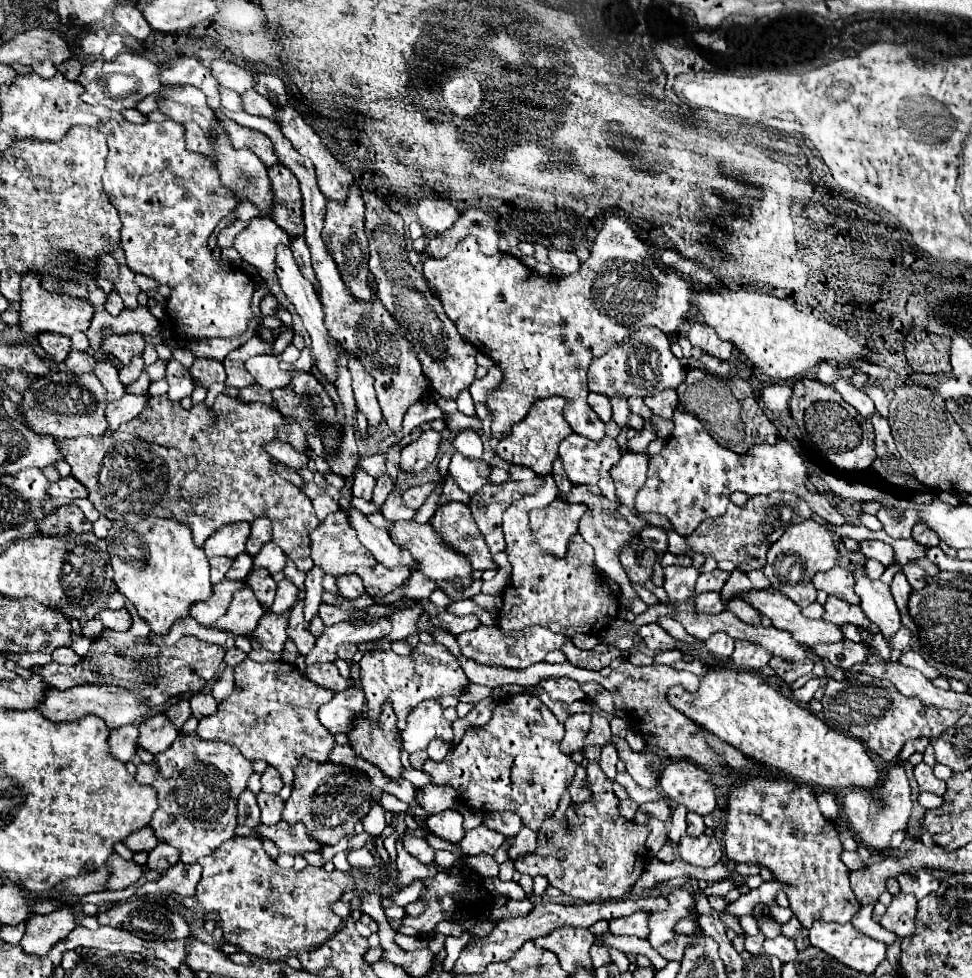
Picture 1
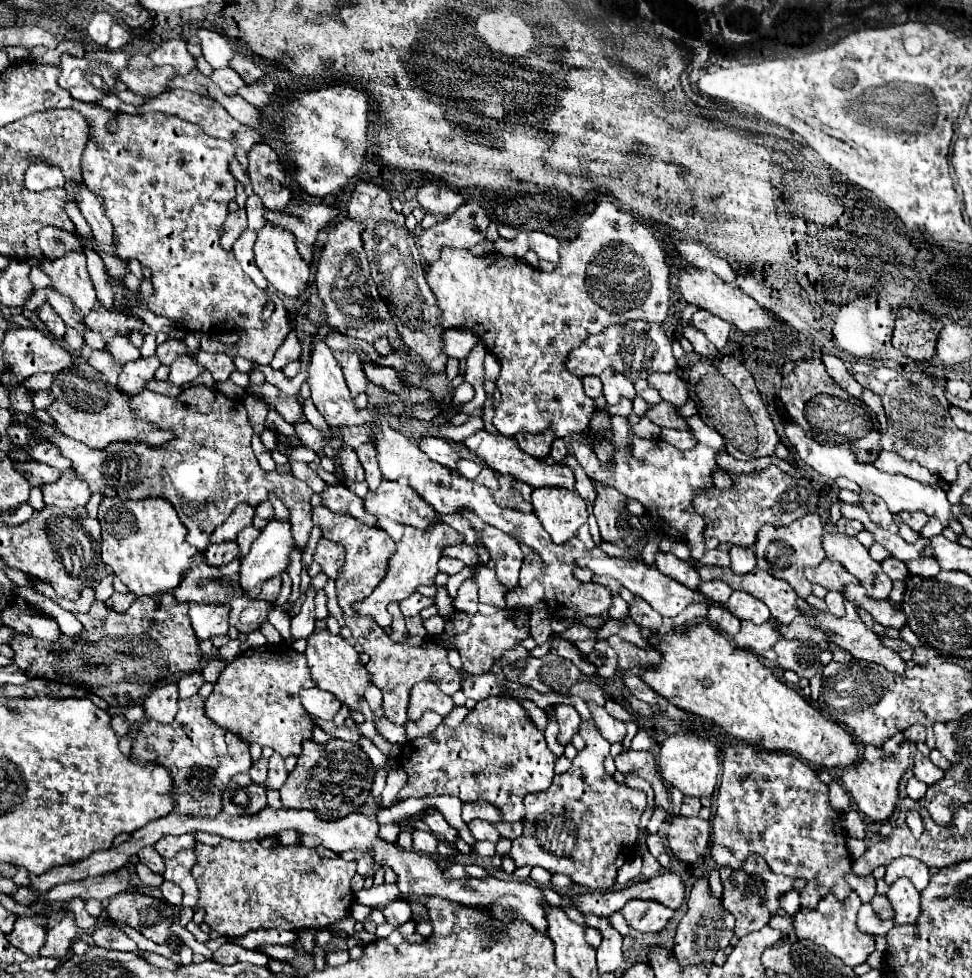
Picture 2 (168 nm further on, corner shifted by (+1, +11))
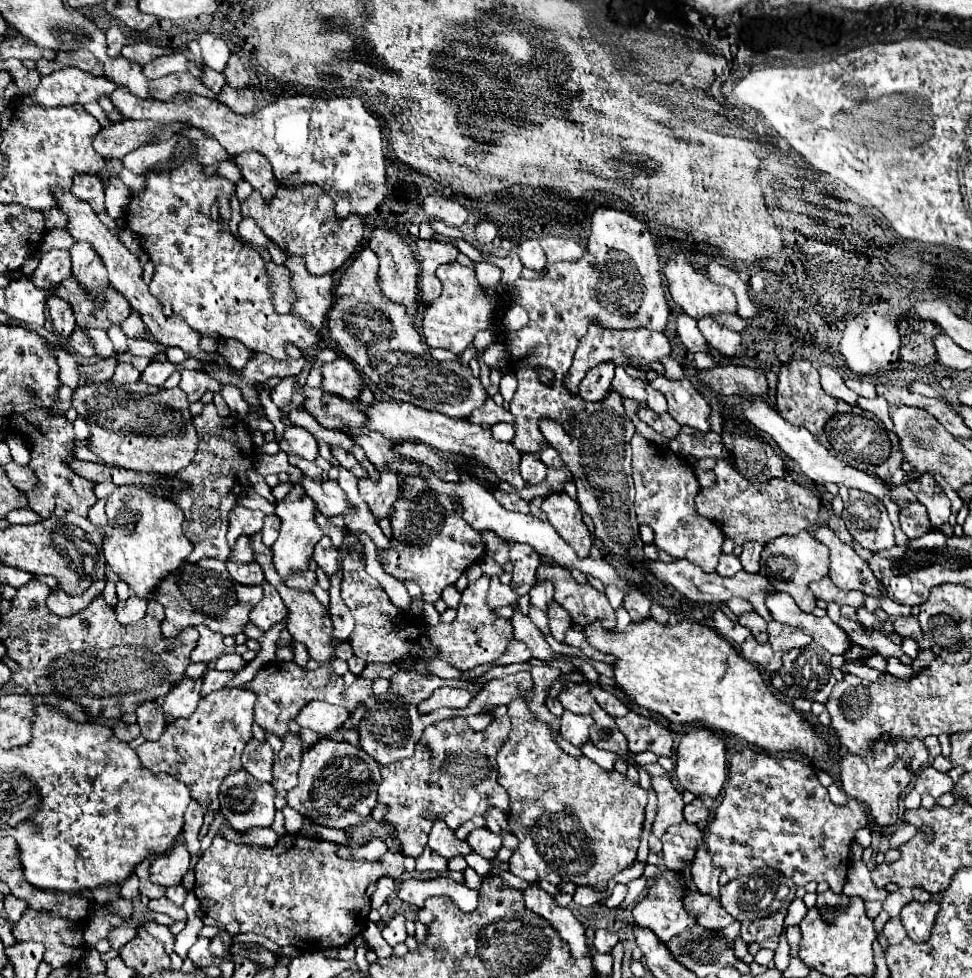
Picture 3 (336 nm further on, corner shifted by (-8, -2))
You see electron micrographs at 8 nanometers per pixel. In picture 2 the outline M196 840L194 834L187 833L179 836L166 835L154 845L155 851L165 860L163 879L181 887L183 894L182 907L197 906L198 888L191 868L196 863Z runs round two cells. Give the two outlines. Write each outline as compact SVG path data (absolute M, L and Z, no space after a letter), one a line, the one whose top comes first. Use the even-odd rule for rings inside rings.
M187 833L179 836L166 835L154 845L155 851L161 855L161 858L168 860L182 849L194 849L196 840L194 834Z
M182 849L181 852L172 858L165 860L165 874L163 879L181 887L183 894L182 907L194 908L197 906L198 888L191 868L196 863L196 853L194 849Z

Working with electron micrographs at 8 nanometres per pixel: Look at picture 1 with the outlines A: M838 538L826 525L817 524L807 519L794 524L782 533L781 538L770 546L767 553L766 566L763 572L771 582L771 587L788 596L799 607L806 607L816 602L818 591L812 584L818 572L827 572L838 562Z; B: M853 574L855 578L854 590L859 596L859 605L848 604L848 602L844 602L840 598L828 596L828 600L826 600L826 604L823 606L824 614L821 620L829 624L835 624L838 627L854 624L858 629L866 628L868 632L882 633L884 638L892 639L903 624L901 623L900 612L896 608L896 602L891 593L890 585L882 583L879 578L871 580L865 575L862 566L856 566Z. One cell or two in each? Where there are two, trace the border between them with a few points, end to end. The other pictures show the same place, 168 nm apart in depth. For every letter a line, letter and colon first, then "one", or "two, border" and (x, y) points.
A: one
B: two, border (859, 604), (863, 613), (880, 632)

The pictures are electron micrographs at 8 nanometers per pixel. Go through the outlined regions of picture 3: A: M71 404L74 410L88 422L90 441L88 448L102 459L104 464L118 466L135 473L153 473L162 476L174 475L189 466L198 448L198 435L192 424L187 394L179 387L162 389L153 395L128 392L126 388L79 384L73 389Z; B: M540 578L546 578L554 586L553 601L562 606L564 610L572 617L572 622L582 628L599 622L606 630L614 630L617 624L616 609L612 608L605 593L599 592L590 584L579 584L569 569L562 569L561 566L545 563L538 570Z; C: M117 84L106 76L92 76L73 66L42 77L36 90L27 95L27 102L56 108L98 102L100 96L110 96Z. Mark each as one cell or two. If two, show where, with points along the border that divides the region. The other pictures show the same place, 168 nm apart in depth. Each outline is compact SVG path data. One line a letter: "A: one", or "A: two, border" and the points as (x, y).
A: one
B: one
C: one

